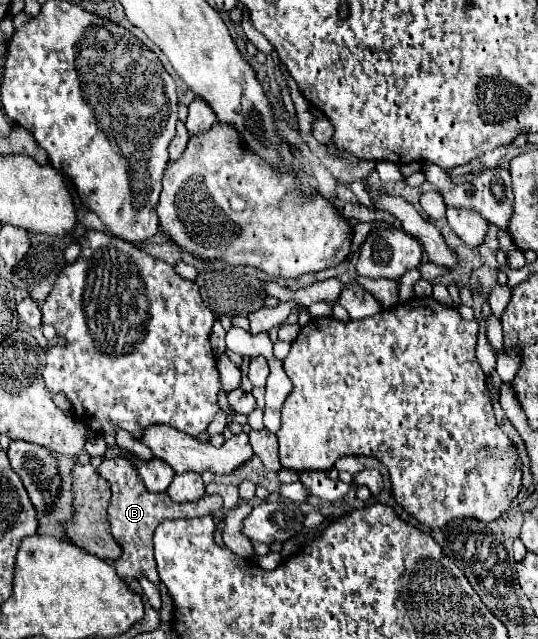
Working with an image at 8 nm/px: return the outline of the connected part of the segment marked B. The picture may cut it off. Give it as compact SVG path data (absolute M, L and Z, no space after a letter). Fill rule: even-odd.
M122 457L106 459L100 465L98 473L110 483L110 489L112 489L112 499L110 499L110 507L108 507L108 521L112 525L114 539L122 545L122 557L118 561L114 561L116 573L122 579L136 579L140 575L146 575L152 583L158 585L160 579L158 579L154 551L152 551L152 533L162 523L162 519L202 517L202 515L214 513L222 507L220 495L204 495L198 501L176 503L166 493L148 493L142 479L136 473L136 469L130 465L130 461L122 459Z

